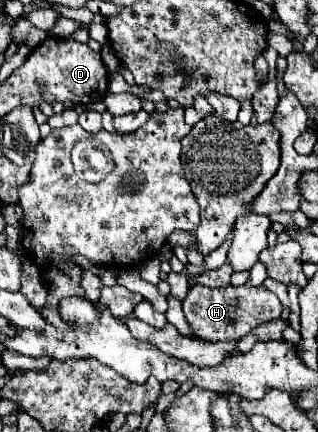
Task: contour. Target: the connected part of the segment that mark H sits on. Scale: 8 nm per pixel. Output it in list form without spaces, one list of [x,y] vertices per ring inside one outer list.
[[[243,284],[237,288],[225,286],[217,290],[211,290],[207,286],[193,286],[183,302],[183,314],[197,338],[219,342],[219,340],[243,338],[255,326],[277,320],[281,316],[281,302],[273,292],[269,292],[263,286],[253,288],[251,284]]]

